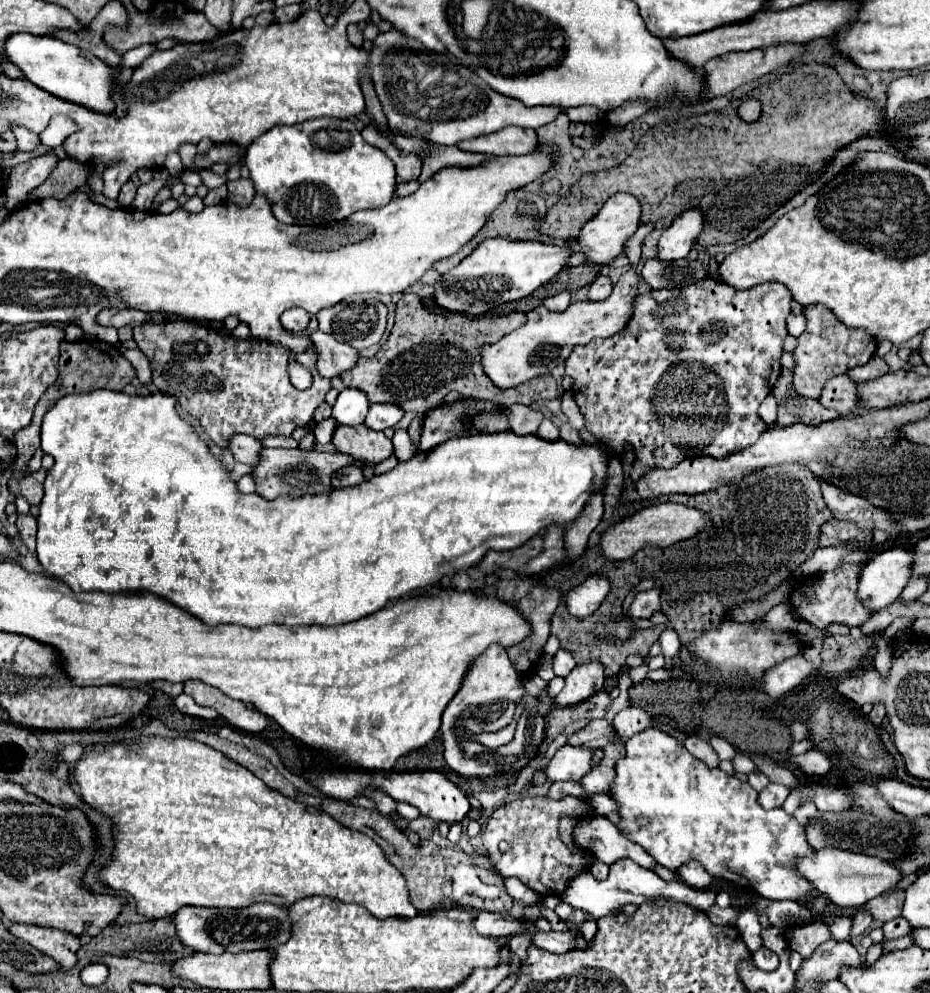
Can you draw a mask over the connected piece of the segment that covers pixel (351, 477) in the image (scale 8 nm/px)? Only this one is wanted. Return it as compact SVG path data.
M350 464L350 466L344 466L342 470L334 472L334 478L332 478L332 486L334 488L346 488L346 486L356 486L364 480L364 472L360 466L356 464Z

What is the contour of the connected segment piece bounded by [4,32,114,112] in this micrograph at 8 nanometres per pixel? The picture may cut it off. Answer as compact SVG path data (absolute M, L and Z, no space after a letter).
M14 34L6 40L4 44L6 58L22 70L26 80L36 84L38 88L76 102L80 106L98 110L98 112L112 112L114 104L110 100L110 78L112 78L112 68L104 64L102 60L98 62L96 56L92 56L88 50L82 50L74 44L66 44L58 38L52 36L34 36L34 34Z

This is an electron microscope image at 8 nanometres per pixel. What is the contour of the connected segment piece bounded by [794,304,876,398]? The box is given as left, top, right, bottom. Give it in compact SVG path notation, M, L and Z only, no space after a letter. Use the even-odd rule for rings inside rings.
M822 304L806 306L804 314L808 318L808 326L806 332L798 336L798 348L794 350L794 358L796 358L794 388L804 398L818 398L828 378L846 374L846 370L866 364L876 354L876 340L868 336L864 330L848 328L832 314L832 310L828 310Z

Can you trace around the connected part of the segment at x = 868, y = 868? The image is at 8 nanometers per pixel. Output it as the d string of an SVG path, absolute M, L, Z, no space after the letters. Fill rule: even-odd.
M824 848L818 850L814 858L804 858L802 862L798 862L798 872L804 878L808 878L820 894L828 896L834 904L842 908L862 906L868 900L880 896L882 892L894 888L896 882L902 878L900 872L894 870L894 866L886 860L848 852L848 850L838 850L838 848Z

